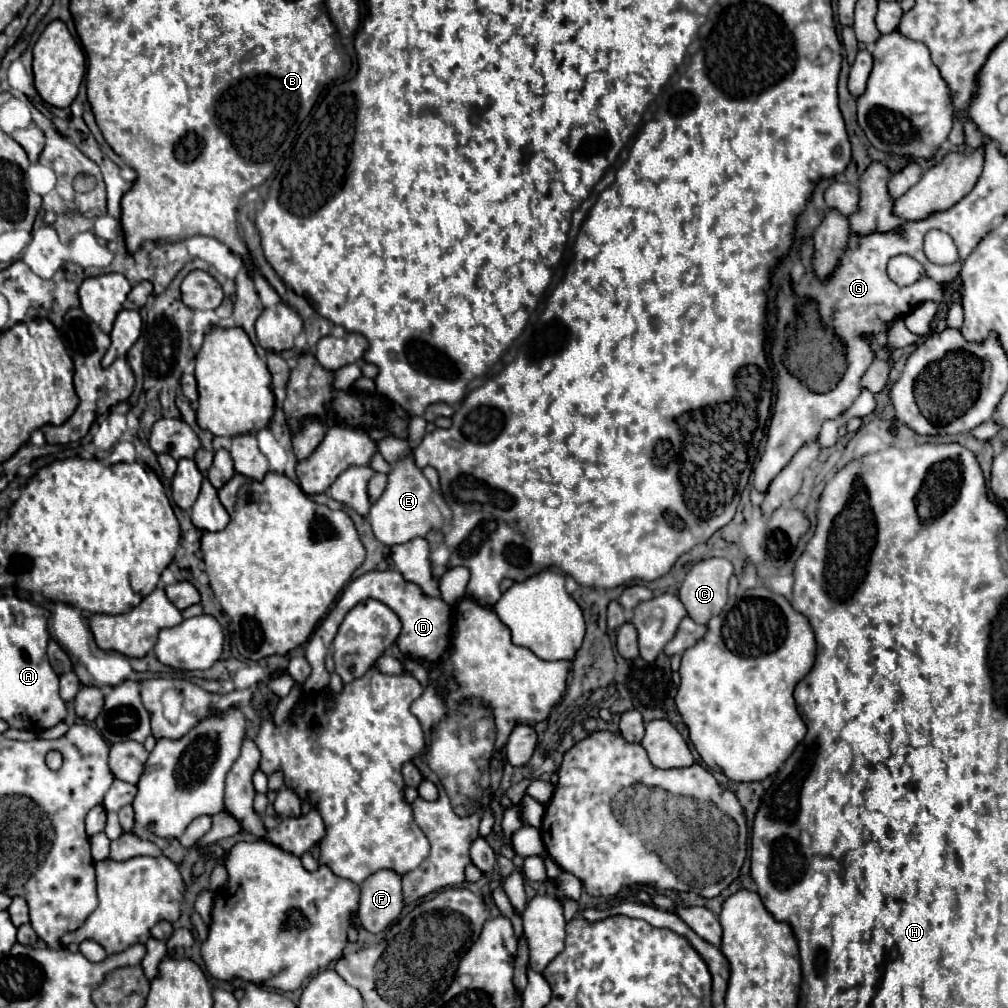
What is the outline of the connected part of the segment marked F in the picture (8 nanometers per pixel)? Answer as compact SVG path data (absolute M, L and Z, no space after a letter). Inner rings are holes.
M378 870L360 884L358 920L368 932L382 932L402 908L400 876L394 870Z

